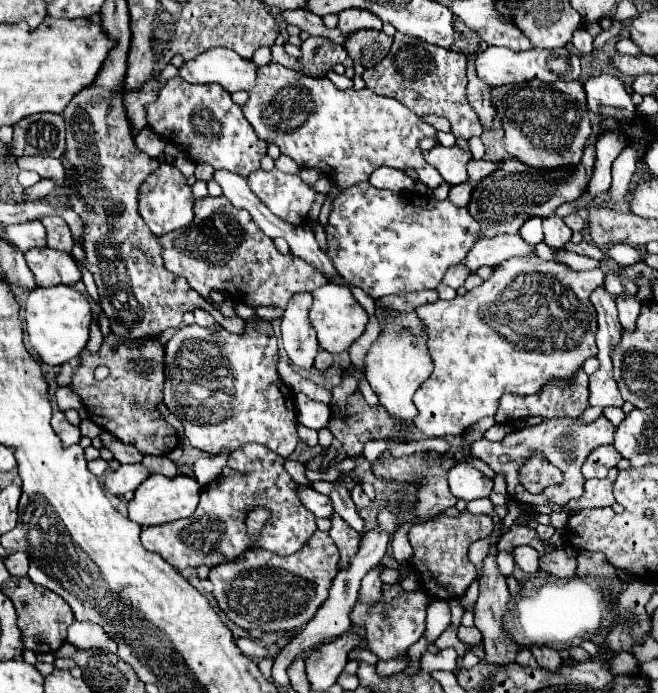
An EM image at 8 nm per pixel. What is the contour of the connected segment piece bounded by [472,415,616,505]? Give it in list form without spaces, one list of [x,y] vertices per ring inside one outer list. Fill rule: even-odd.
[[[602,415],[598,417],[594,423],[582,427],[582,425],[576,425],[572,419],[544,419],[540,425],[534,425],[534,427],[524,427],[520,431],[514,431],[510,435],[506,435],[502,441],[490,441],[490,439],[480,439],[472,445],[472,453],[474,457],[486,461],[496,473],[504,475],[506,479],[506,485],[508,485],[508,495],[520,503],[546,503],[548,495],[546,493],[540,493],[540,495],[532,495],[528,493],[520,481],[518,481],[518,467],[520,463],[532,453],[532,451],[542,451],[546,455],[546,459],[554,465],[558,465],[558,469],[564,473],[564,483],[558,485],[558,497],[552,497],[558,505],[566,505],[570,499],[574,497],[580,497],[582,495],[582,489],[584,489],[584,477],[580,473],[580,467],[582,463],[586,461],[588,453],[600,445],[608,445],[614,441],[614,431],[616,427]],[[500,455],[508,455],[510,461],[508,463],[500,463],[498,457]]]

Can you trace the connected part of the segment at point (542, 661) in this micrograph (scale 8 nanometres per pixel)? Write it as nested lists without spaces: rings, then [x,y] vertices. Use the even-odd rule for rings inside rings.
[[[532,647],[530,651],[532,651],[534,659],[538,661],[538,665],[540,665],[542,669],[554,671],[554,669],[558,669],[558,667],[562,665],[560,653],[558,653],[556,649],[552,649],[552,647]]]

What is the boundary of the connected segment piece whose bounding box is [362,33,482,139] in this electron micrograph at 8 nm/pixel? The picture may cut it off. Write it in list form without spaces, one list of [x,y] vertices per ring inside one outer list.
[[[402,33],[394,35],[390,53],[372,69],[366,69],[362,79],[370,91],[376,95],[394,97],[416,115],[438,115],[446,117],[452,125],[452,133],[464,139],[480,137],[482,127],[478,115],[470,109],[466,101],[466,55],[452,53],[442,47],[434,47],[422,39],[414,39]]]

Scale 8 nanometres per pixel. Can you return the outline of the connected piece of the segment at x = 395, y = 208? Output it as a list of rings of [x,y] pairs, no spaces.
[[[368,181],[358,183],[338,195],[328,219],[328,257],[332,259],[336,271],[350,283],[364,289],[372,299],[380,299],[384,295],[402,295],[410,291],[436,289],[440,285],[442,275],[448,267],[460,263],[470,247],[478,239],[480,225],[470,217],[466,207],[456,207],[454,203],[436,201],[434,197],[426,197],[414,191],[414,201],[408,195],[376,189]]]

